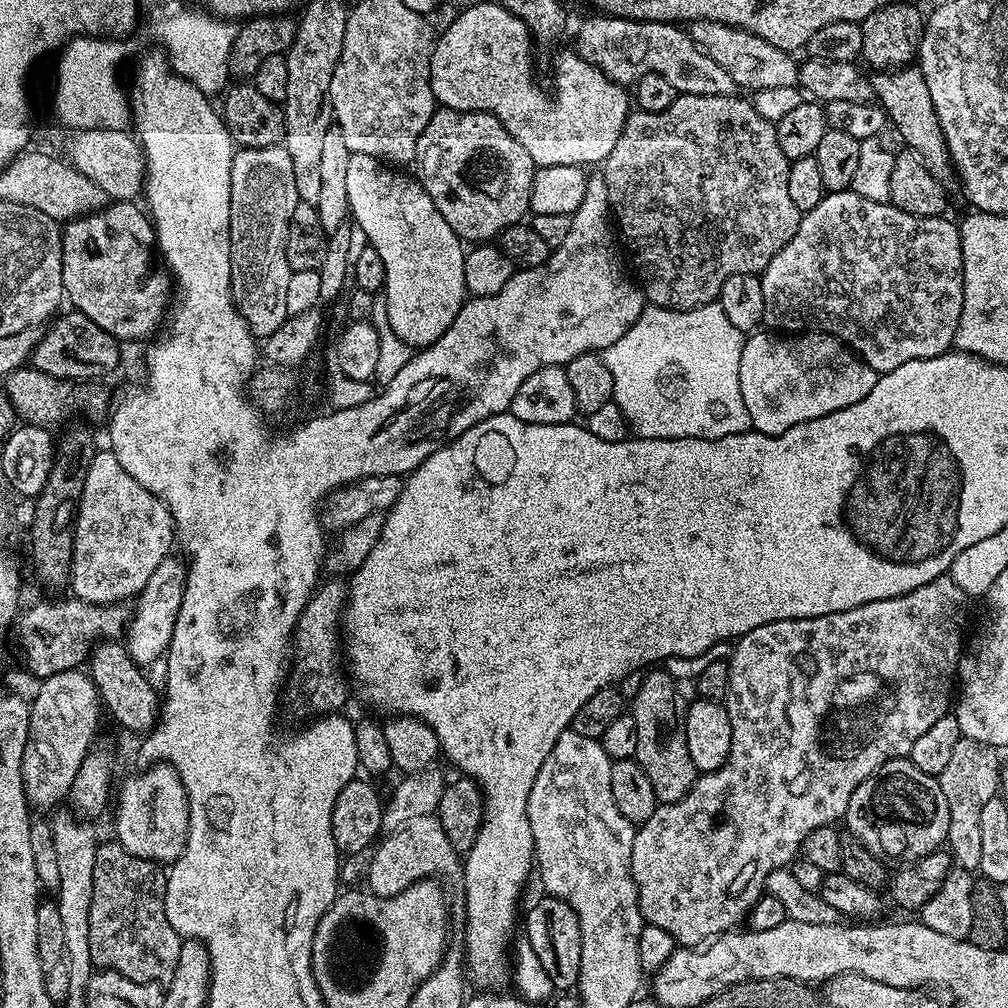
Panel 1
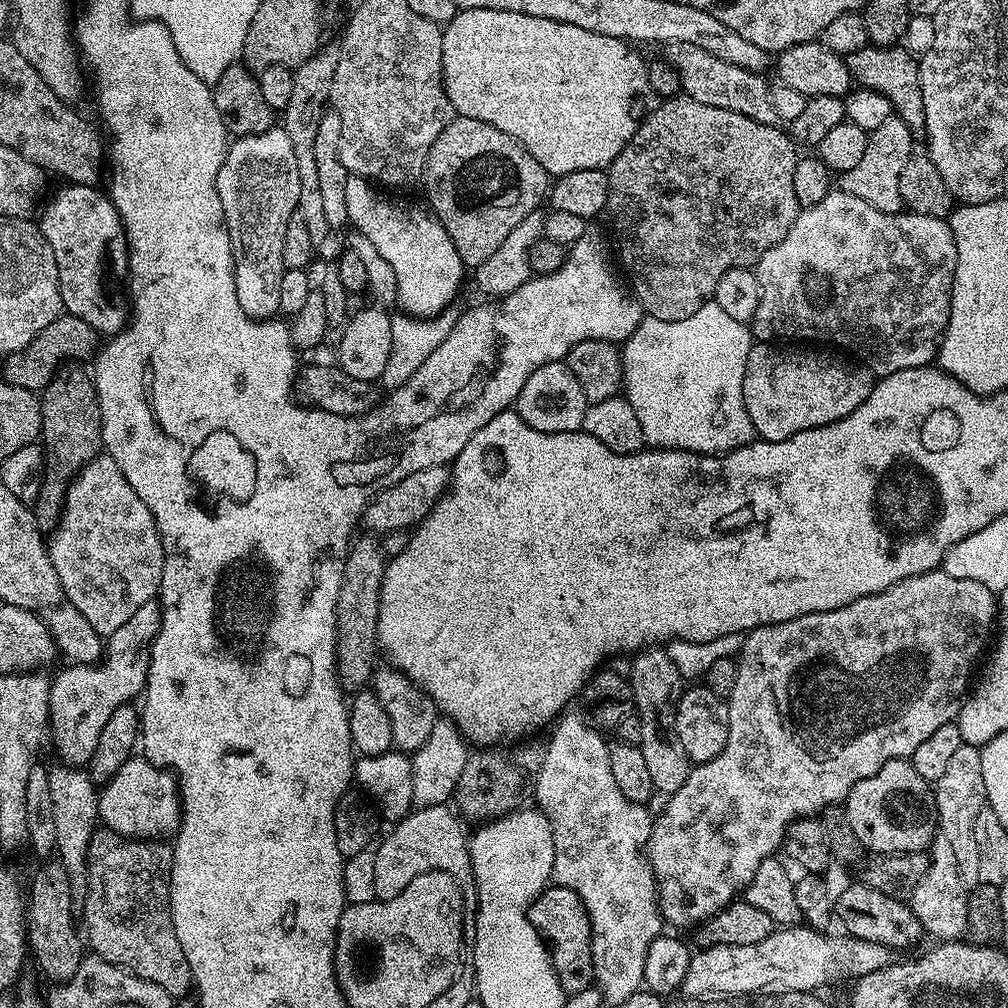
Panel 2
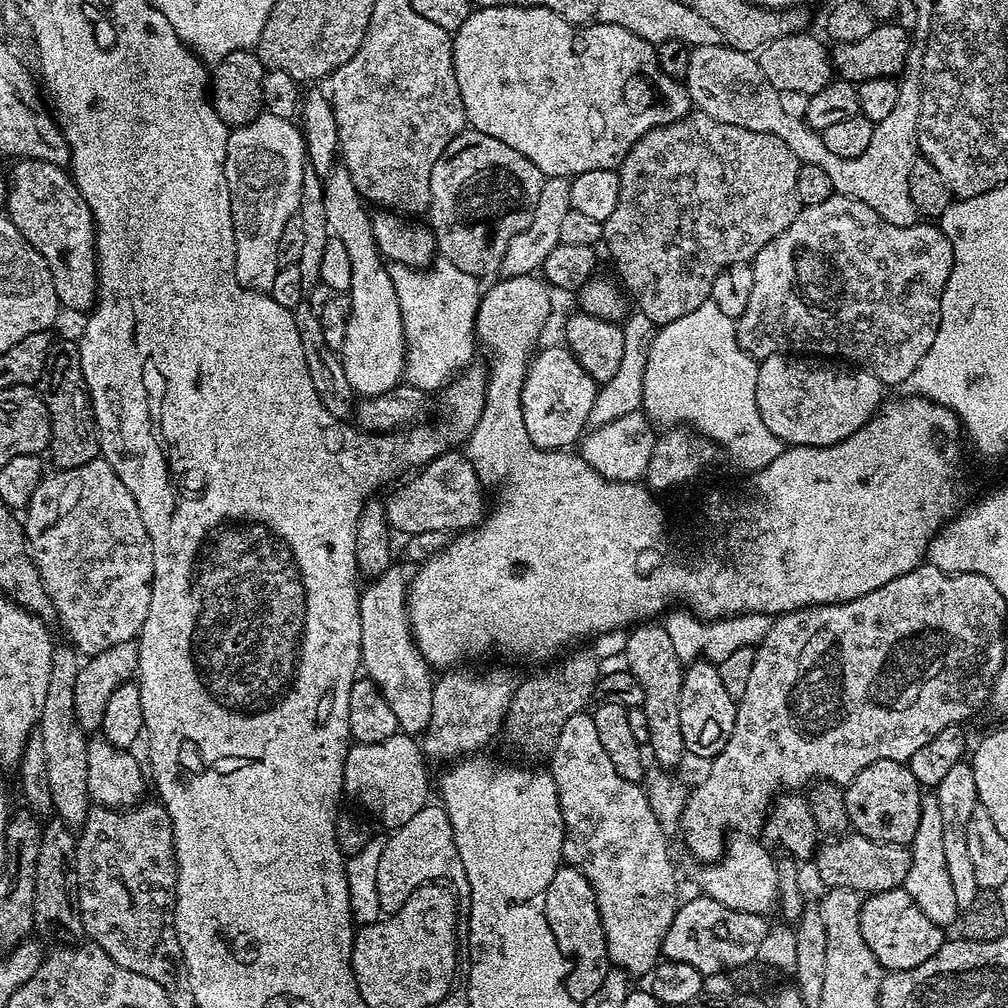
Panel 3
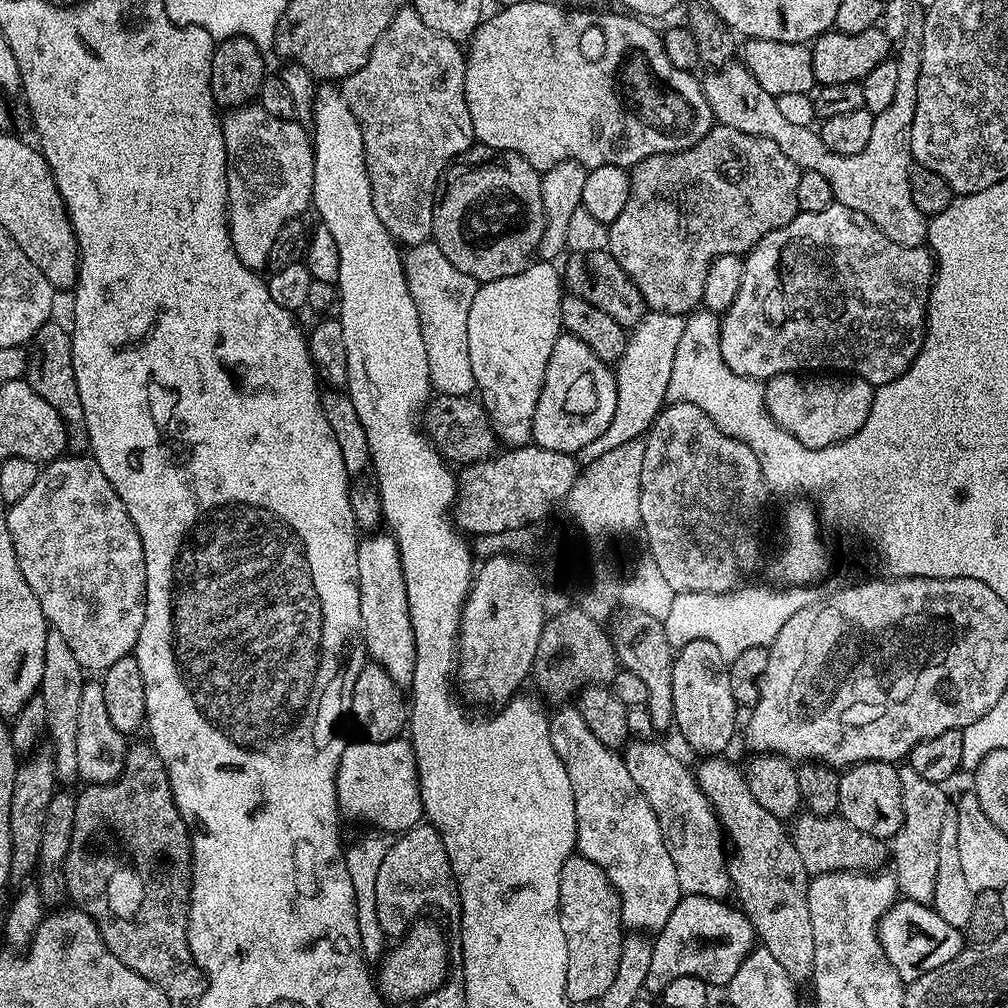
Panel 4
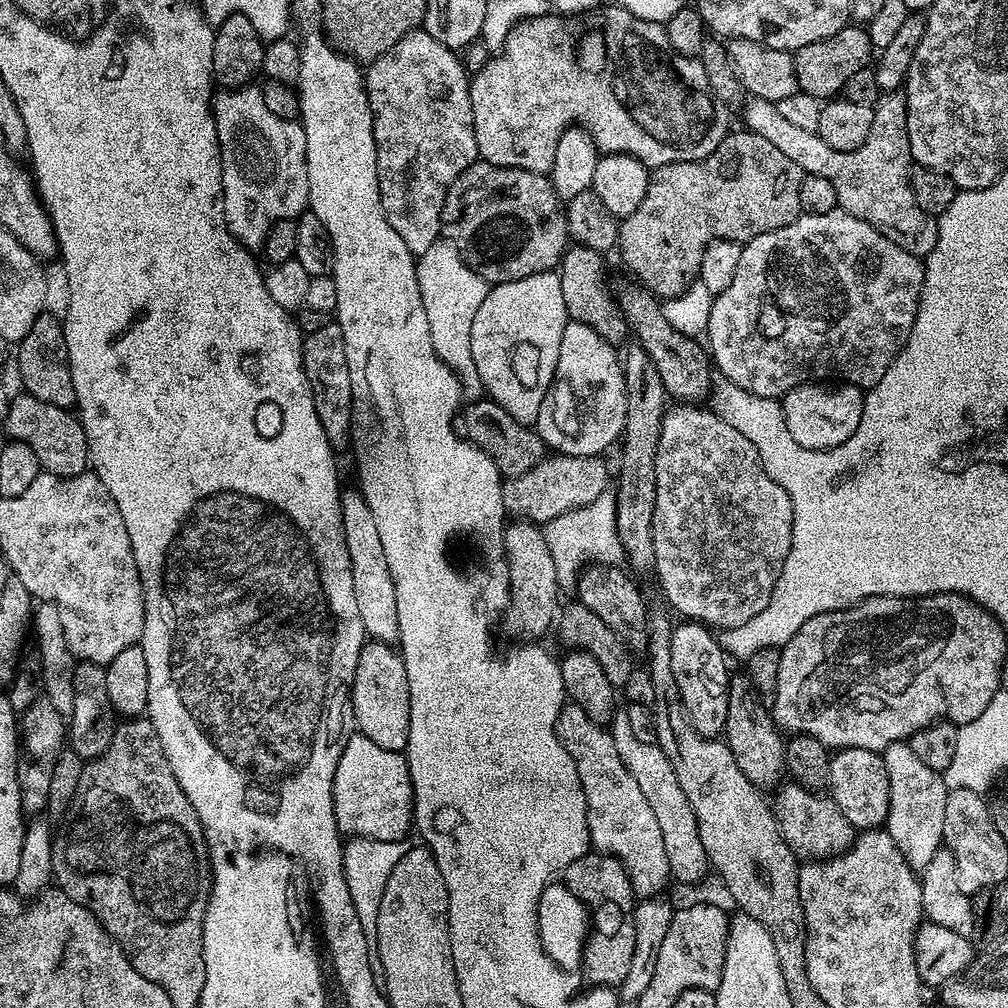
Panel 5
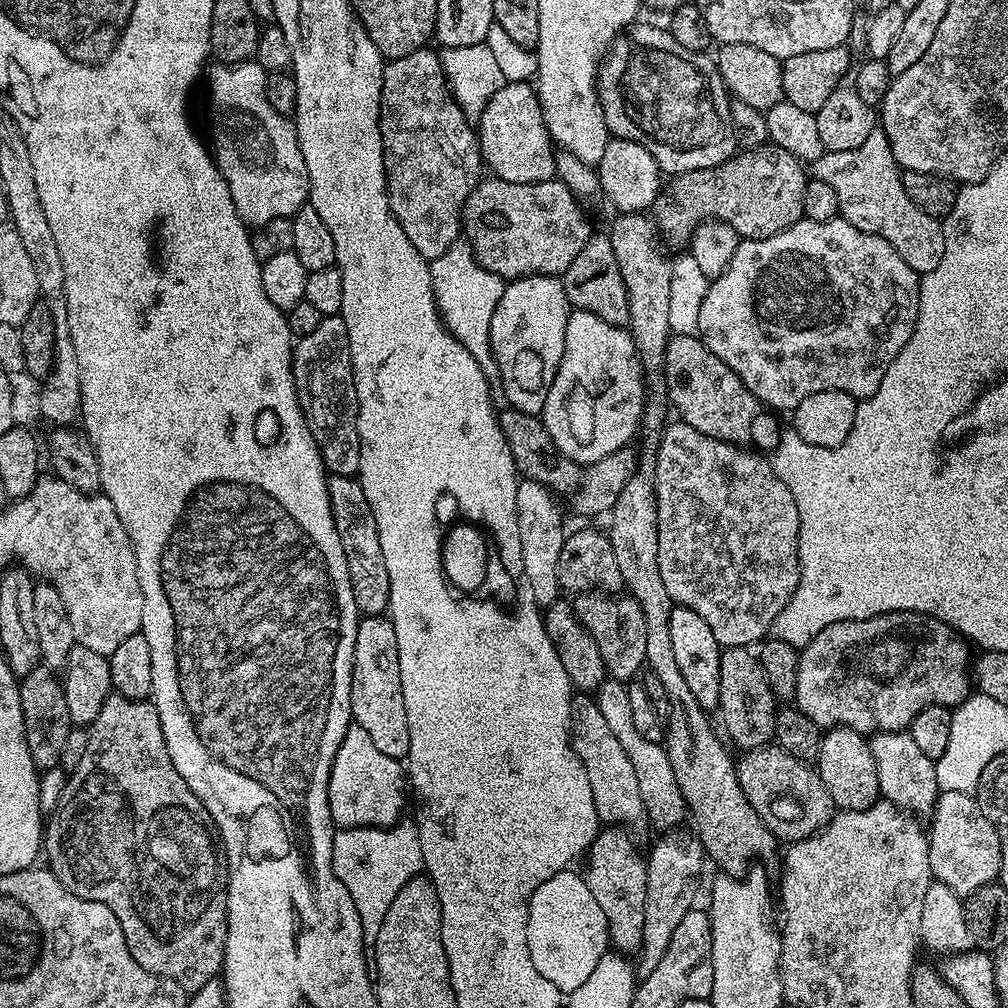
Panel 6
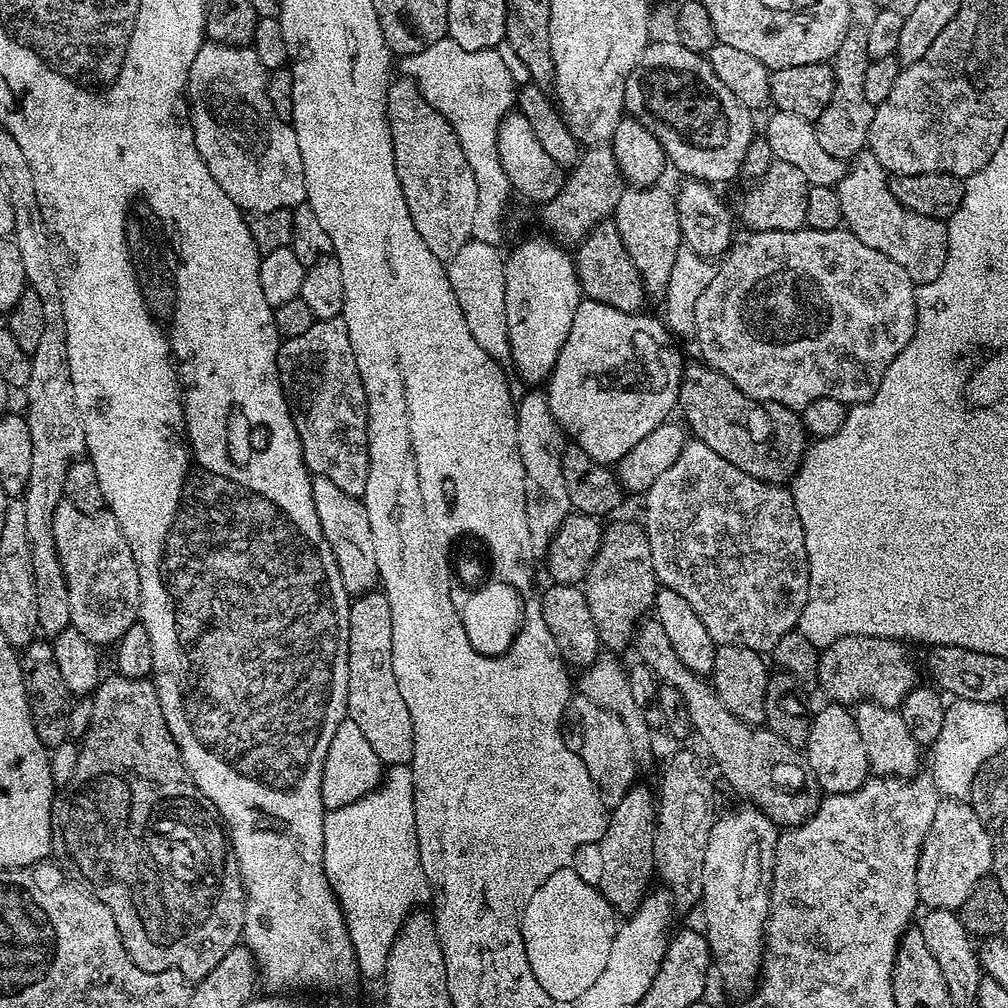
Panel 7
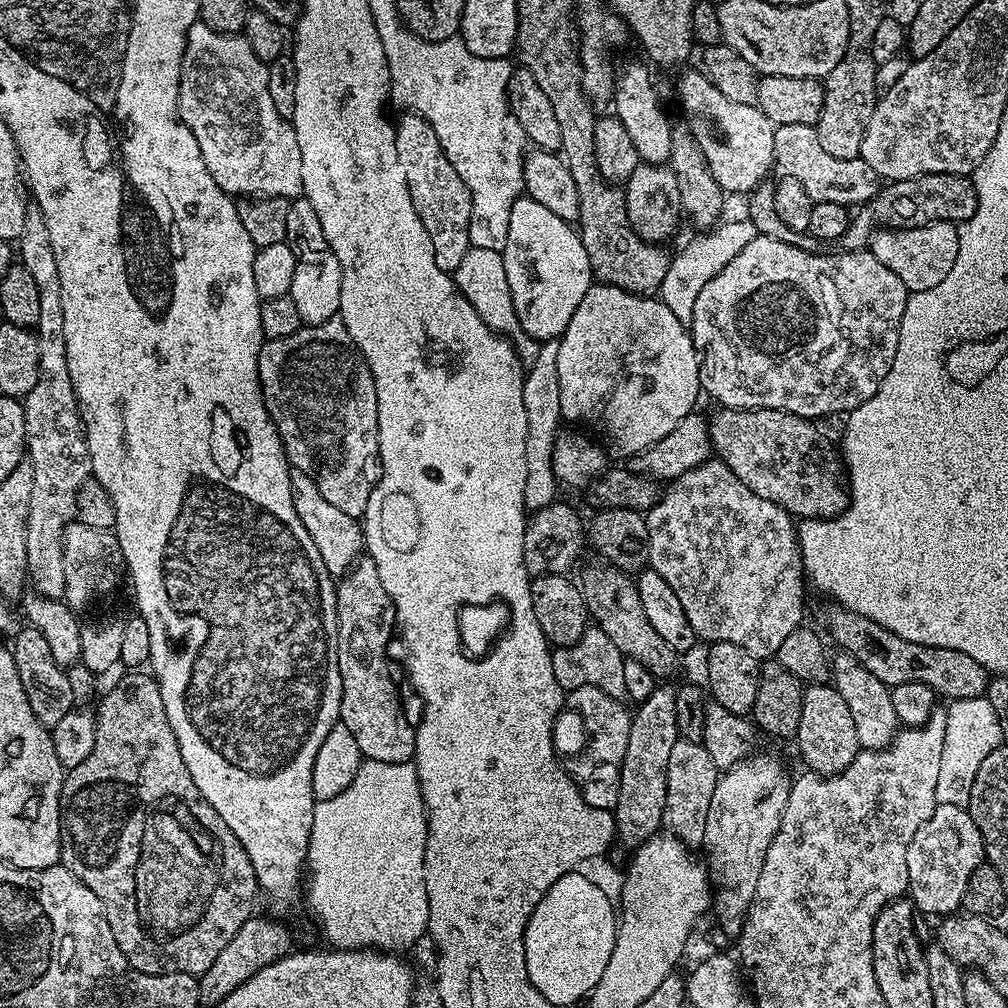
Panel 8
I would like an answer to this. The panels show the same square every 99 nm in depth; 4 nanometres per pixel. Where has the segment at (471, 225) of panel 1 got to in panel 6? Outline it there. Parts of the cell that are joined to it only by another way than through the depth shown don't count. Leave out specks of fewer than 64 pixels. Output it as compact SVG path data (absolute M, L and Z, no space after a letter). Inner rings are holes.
M484 178L476 189L468 195L462 213L462 232L468 245L476 255L477 262L486 270L498 274L506 282L520 280L523 276L559 276L578 258L582 246L594 235L594 228L588 225L586 217L580 213L581 205L576 195L558 179L519 184L499 178Z

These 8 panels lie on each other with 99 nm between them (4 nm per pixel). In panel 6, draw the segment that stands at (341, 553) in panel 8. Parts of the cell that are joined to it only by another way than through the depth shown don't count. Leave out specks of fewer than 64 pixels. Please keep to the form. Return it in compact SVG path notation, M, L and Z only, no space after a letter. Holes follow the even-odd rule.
M356 476L328 477L330 510L334 514L334 526L346 554L346 570L350 574L350 586L354 590L357 613L378 616L387 613L390 598L390 574L386 574L386 561L382 559L382 545L378 543L378 526L362 494L362 486Z

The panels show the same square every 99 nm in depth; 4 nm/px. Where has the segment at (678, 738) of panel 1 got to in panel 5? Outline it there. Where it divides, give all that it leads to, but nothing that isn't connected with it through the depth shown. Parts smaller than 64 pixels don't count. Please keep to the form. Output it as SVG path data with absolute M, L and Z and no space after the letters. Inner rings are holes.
M591 563L579 573L574 585L574 592L577 592L579 603L585 604L590 610L594 610L594 614L598 614L598 618L602 618L602 622L606 622L610 626L610 630L614 630L614 634L618 634L624 639L625 644L633 653L643 653L648 647L648 614L649 605L644 605L644 596L640 593L640 588L623 572L624 568L614 564L598 564Z

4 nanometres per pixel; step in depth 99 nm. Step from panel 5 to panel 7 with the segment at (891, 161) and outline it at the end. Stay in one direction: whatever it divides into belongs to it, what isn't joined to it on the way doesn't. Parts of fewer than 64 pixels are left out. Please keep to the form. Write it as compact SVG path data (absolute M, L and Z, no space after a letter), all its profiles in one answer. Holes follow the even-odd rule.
M861 154L847 165L844 176L835 186L842 202L844 224L848 231L873 250L894 258L917 285L932 284L948 261L948 228L945 221L919 216L894 198L890 174L871 154Z

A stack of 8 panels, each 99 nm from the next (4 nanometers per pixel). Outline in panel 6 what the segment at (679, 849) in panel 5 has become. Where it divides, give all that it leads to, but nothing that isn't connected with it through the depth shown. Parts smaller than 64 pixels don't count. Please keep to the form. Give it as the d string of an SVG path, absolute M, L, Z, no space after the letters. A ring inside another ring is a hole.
M605 678L600 683L600 687L594 693L594 699L598 710L602 710L602 718L606 718L606 723L610 725L610 731L614 733L614 738L618 738L622 750L626 750L626 758L630 758L630 763L634 766L635 777L638 778L639 793L642 794L642 806L645 817L653 820L660 830L676 830L686 818L686 805L684 795L680 793L678 782L674 778L674 766L670 766L668 749L664 744L646 742L642 734L634 726L634 714L630 710L630 694L628 684L622 680Z

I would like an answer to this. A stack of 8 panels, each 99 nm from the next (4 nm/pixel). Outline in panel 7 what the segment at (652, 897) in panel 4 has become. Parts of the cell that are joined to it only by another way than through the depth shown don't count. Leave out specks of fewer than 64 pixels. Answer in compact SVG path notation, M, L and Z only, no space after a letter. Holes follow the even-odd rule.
M573 695L570 706L571 719L573 716L574 719L580 720L578 751L583 758L583 765L599 790L600 800L611 810L625 797L637 779L638 765L629 734L626 733L626 726L622 726L622 720L615 712L603 710L585 696Z

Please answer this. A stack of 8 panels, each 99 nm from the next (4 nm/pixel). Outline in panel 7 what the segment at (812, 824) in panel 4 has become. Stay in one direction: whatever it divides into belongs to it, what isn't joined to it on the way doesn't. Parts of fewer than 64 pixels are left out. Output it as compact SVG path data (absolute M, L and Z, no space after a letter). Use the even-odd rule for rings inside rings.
M645 618L640 621L634 637L635 648L637 654L640 655L637 656L639 663L650 669L660 684L674 686L679 694L682 694L682 700L689 710L689 722L695 735L698 734L704 739L704 744L708 747L708 752L712 755L717 770L724 775L725 782L744 799L741 801L759 808L781 829L793 828L795 824L800 824L815 814L816 808L821 802L822 793L810 770L808 759L797 745L787 744L766 726L748 724L734 714L730 714L730 710L726 710L726 702L722 702L722 698L718 698L711 683L694 670L689 670L682 662L682 658L678 658L678 653L674 651L670 638L666 638L666 630L662 630L662 626L654 618Z

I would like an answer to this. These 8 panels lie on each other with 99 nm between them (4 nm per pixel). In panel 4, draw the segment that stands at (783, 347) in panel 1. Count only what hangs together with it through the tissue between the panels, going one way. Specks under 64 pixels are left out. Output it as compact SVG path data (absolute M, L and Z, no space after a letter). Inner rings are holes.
M787 372L767 380L764 384L764 401L770 418L774 418L774 422L778 422L778 426L782 426L782 430L786 430L786 434L794 434L794 438L798 438L798 442L802 442L802 446L825 448L850 438L862 426L862 422L866 422L866 418L870 414L873 391L873 385L866 383L863 378L855 374L845 378L840 374Z

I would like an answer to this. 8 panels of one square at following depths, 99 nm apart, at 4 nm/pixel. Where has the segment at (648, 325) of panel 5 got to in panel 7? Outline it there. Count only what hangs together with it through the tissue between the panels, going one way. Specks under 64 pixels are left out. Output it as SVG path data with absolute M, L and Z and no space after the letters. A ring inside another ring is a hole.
M703 362L689 363L685 367L684 376L680 379L678 408L679 411L684 411L683 423L687 425L695 439L706 442L710 450L722 454L726 462L738 466L738 470L750 474L750 478L758 478L767 484L787 485L804 461L810 436L804 426L804 417L797 409L752 400L746 394L742 394L742 390L738 390L738 386L734 386L734 382L726 378L726 374L708 367Z

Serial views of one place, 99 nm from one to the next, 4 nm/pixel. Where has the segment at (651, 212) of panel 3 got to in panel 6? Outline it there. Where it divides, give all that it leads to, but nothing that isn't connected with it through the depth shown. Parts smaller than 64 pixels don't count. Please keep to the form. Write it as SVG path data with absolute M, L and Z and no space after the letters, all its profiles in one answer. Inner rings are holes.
M765 143L765 148L752 148L749 152L737 151L726 162L713 168L690 170L671 177L666 187L661 191L654 205L656 227L663 239L672 244L687 245L691 241L694 230L704 220L721 220L726 226L733 228L741 238L746 240L761 240L770 238L798 221L804 219L802 197L806 195L809 177L804 176L805 165L786 150L775 144Z

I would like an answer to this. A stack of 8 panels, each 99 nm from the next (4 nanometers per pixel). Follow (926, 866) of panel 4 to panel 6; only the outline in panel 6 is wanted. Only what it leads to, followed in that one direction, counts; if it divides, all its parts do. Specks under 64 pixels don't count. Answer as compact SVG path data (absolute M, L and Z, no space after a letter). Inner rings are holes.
M877 732L871 737L874 762L878 766L878 782L880 795L897 808L903 808L913 814L931 813L936 806L936 799L940 797L940 787L936 781L936 762L926 758L922 750L910 738L910 734L903 732Z

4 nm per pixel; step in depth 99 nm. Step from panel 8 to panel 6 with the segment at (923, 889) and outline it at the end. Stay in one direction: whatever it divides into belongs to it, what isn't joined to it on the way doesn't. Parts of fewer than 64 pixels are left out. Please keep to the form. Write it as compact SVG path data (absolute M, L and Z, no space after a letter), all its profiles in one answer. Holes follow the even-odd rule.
M941 792L936 799L936 806L930 814L932 828L927 829L928 853L930 854L930 870L939 883L950 886L962 898L966 898L978 886L993 883L1000 874L1000 843L994 826L980 809L975 795L966 792Z

